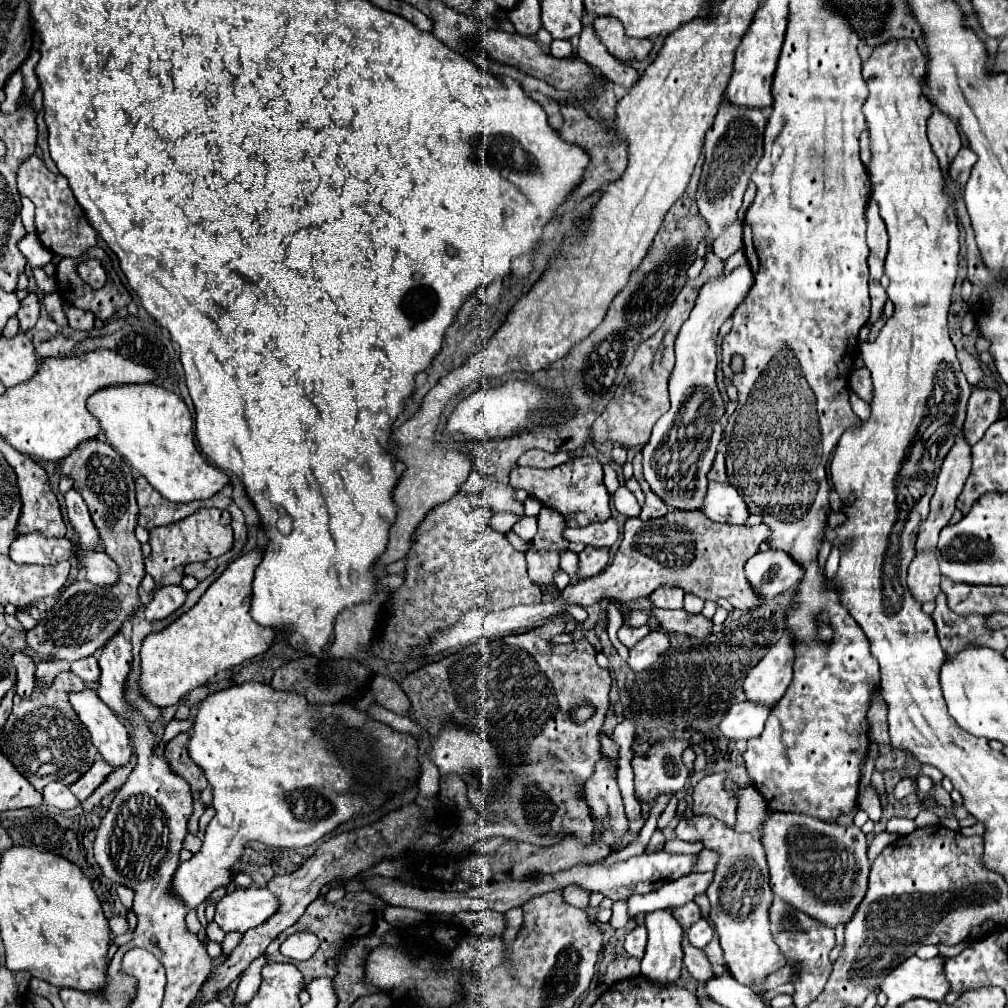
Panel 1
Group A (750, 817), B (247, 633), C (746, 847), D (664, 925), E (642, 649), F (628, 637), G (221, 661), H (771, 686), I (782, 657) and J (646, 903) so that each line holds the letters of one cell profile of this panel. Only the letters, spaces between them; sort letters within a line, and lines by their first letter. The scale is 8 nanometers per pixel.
A
B G
C
D
E
F
H I
J

